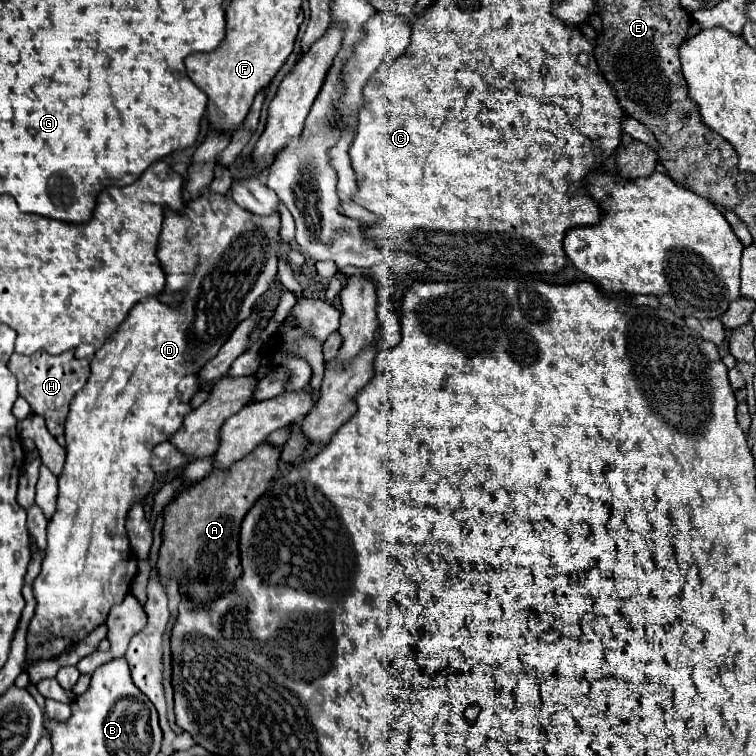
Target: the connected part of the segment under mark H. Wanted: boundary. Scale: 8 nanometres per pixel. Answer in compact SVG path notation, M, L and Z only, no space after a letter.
M74 349L64 351L60 355L50 355L46 351L36 351L34 355L22 357L22 355L12 355L8 369L12 375L18 379L18 393L24 397L32 411L42 415L46 419L46 427L54 437L64 435L64 423L68 417L68 407L72 397L86 385L90 377L90 361L88 359L78 359L74 355Z

